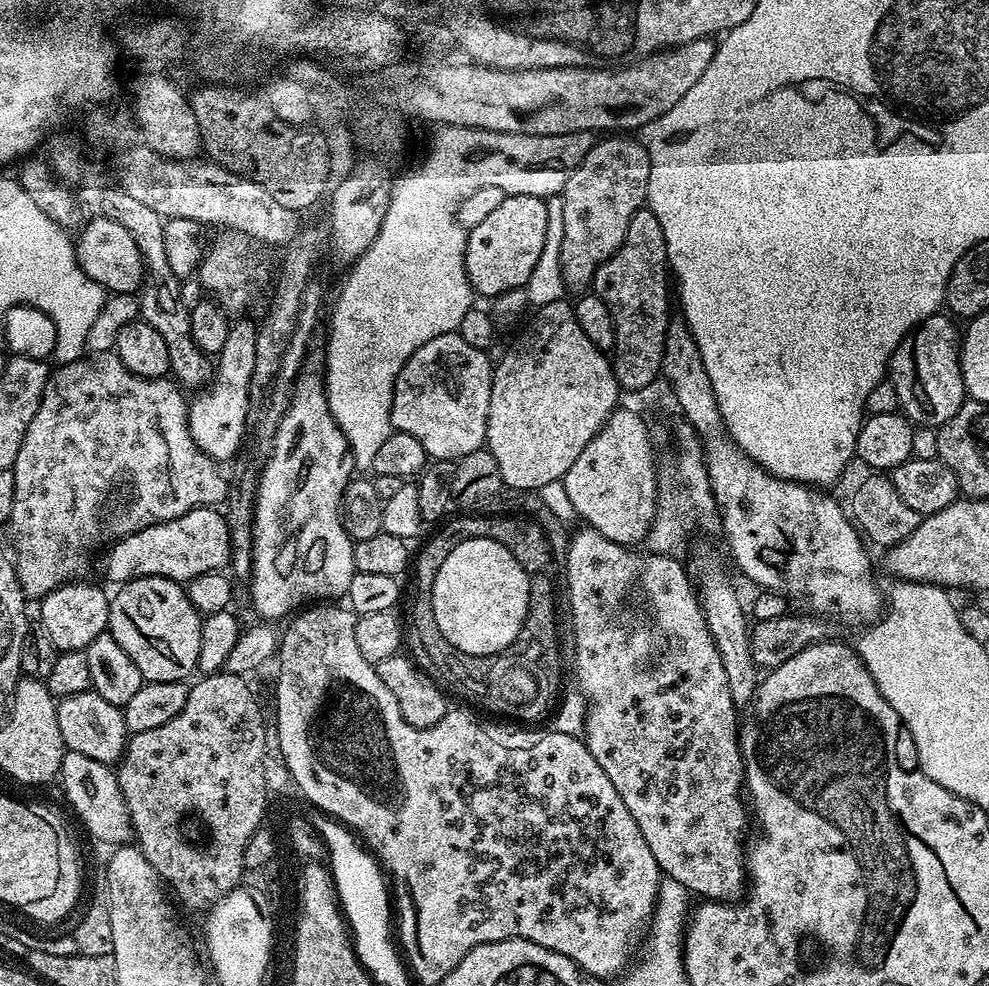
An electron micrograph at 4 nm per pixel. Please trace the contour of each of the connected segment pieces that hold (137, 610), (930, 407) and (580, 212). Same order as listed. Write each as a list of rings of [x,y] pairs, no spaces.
[[[147,576],[130,580],[117,587],[108,606],[107,631],[130,654],[134,666],[144,675],[145,681],[174,682],[187,681],[191,672],[197,671],[198,646],[202,642],[202,617],[200,611],[193,606],[187,591],[177,581],[167,580],[161,576]]]
[[[948,314],[926,318],[892,354],[890,379],[898,390],[898,402],[903,415],[913,425],[938,430],[963,406],[966,399],[964,375],[960,369],[961,333],[956,333],[957,321]]]
[[[612,134],[597,139],[564,187],[561,276],[571,291],[573,288],[573,293],[583,293],[591,285],[598,266],[620,249],[630,218],[645,207],[648,199],[650,158],[639,139],[628,138],[624,134]]]

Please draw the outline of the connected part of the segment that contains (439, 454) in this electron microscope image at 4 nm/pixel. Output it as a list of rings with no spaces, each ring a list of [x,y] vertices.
[[[459,331],[430,338],[426,346],[414,350],[398,374],[392,391],[393,429],[414,434],[433,461],[455,462],[485,447],[493,371],[487,351],[470,346]]]

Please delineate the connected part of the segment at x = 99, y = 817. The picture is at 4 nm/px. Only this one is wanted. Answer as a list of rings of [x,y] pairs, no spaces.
[[[65,751],[60,764],[60,783],[74,811],[80,815],[84,828],[96,840],[111,846],[124,846],[133,839],[132,819],[128,817],[128,807],[120,789],[117,773],[104,763],[97,762],[79,754]]]

